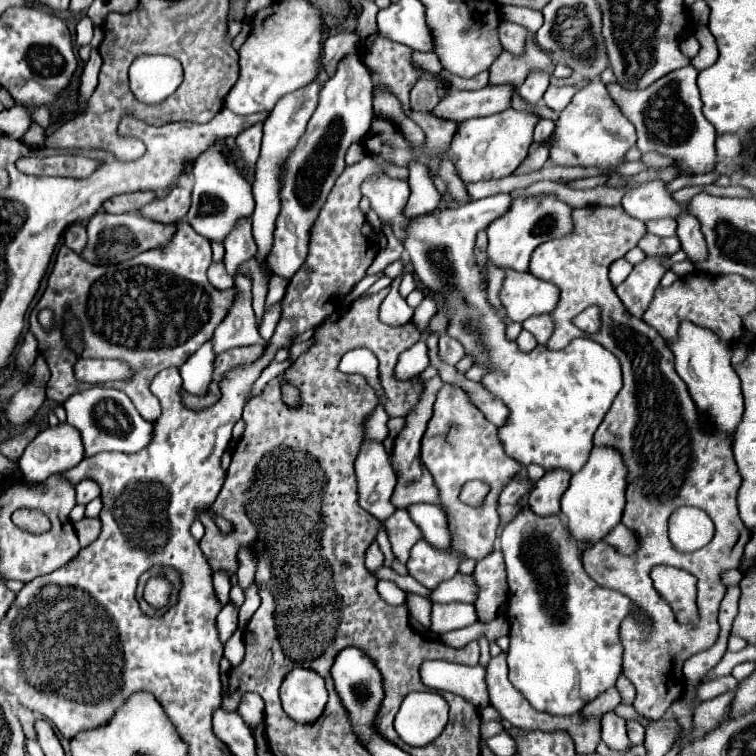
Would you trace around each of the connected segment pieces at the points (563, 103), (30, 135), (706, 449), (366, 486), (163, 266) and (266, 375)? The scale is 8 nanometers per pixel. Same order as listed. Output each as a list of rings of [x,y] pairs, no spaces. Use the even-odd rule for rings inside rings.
[[[580,80],[580,82],[572,84],[572,86],[562,86],[562,88],[558,88],[558,86],[548,86],[542,102],[544,102],[548,108],[552,108],[554,112],[562,112],[562,110],[568,106],[568,102],[572,100],[572,96],[574,96],[578,90],[582,90],[582,86],[588,84],[588,82],[590,82],[590,80]]]
[[[34,123],[27,133],[23,136],[23,142],[28,146],[41,146],[42,139],[44,136],[44,129],[38,124]]]
[[[622,206],[576,208],[574,232],[540,244],[532,252],[530,272],[536,278],[552,282],[560,288],[558,308],[550,312],[554,332],[548,340],[548,348],[562,350],[574,338],[584,336],[584,332],[572,324],[572,318],[580,310],[596,304],[602,310],[600,318],[604,326],[598,334],[594,334],[594,342],[616,354],[622,364],[624,386],[598,426],[594,446],[612,446],[624,456],[628,466],[628,490],[622,524],[636,534],[638,546],[634,554],[626,556],[614,546],[598,542],[582,554],[582,564],[596,584],[628,596],[646,618],[646,622],[640,622],[636,616],[626,616],[620,624],[620,640],[624,646],[622,674],[636,688],[636,712],[640,716],[660,720],[672,702],[684,698],[684,662],[690,656],[712,648],[718,640],[718,610],[726,594],[722,574],[740,566],[742,550],[750,540],[750,534],[744,528],[736,508],[736,494],[742,478],[732,458],[728,440],[714,438],[702,430],[702,424],[698,424],[698,410],[688,394],[688,388],[674,370],[672,350],[654,328],[644,324],[644,320],[634,318],[624,308],[608,280],[610,264],[624,258],[624,254],[632,250],[644,234],[644,222],[626,216]],[[680,506],[696,506],[704,510],[716,526],[714,538],[704,548],[690,554],[676,552],[668,540],[668,516]],[[660,564],[682,568],[698,578],[696,622],[688,626],[678,624],[666,598],[652,586],[650,570]]]
[[[376,440],[362,442],[354,466],[360,506],[380,522],[388,520],[396,510],[390,502],[392,490],[396,486],[396,474],[390,466],[384,446]]]
[[[186,221],[178,222],[170,244],[148,250],[120,264],[96,266],[62,246],[48,278],[48,286],[30,316],[38,350],[44,354],[52,372],[48,384],[50,388],[46,386],[46,396],[62,404],[68,396],[90,388],[74,378],[72,366],[76,362],[76,354],[64,342],[64,314],[72,312],[72,316],[76,316],[76,320],[82,324],[82,356],[118,358],[128,362],[134,370],[132,382],[108,382],[104,386],[124,392],[138,408],[142,418],[156,422],[160,416],[160,402],[148,390],[150,380],[164,368],[182,366],[188,356],[210,340],[234,300],[232,288],[218,292],[210,286],[206,278],[210,262],[210,242],[196,234]],[[42,308],[52,308],[56,316],[56,328],[50,334],[46,334],[36,320],[36,314]]]
[[[286,358],[284,362],[272,362],[270,366],[266,366],[266,368],[264,368],[264,372],[260,374],[260,378],[252,384],[252,394],[250,394],[250,398],[258,396],[258,394],[262,392],[262,388],[264,388],[272,378],[276,378],[278,374],[282,374],[288,366],[290,366],[290,358]]]

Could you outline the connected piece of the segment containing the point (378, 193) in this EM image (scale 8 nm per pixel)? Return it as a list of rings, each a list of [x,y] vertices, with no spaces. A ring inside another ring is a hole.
[[[386,174],[372,176],[362,184],[362,194],[370,198],[370,204],[372,204],[374,212],[378,214],[382,234],[386,228],[390,228],[394,232],[394,236],[400,242],[404,242],[406,224],[410,220],[414,220],[414,218],[406,218],[406,214],[404,214],[406,198],[410,194],[408,182],[388,178]]]

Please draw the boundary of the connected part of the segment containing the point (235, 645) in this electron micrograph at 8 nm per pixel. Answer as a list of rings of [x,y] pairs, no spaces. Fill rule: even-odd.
[[[240,628],[224,644],[224,656],[230,660],[232,666],[240,664],[240,660],[244,658],[244,642],[242,642],[242,630]]]

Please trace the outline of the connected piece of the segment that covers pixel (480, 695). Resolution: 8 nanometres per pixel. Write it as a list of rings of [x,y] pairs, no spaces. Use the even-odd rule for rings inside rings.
[[[446,660],[424,662],[420,666],[422,682],[432,690],[448,690],[460,694],[462,698],[472,700],[480,710],[488,706],[488,690],[486,690],[486,668],[484,666],[458,666]]]

